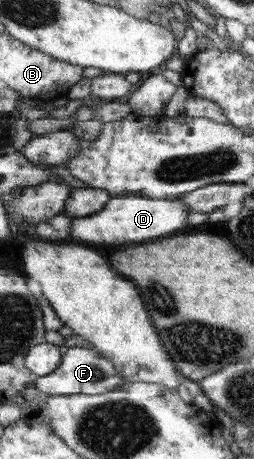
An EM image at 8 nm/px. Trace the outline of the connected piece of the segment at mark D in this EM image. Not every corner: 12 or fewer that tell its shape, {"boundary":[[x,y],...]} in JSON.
{"boundary":[[113,196],[73,220],[70,236],[146,243],[186,228],[179,199]]}

